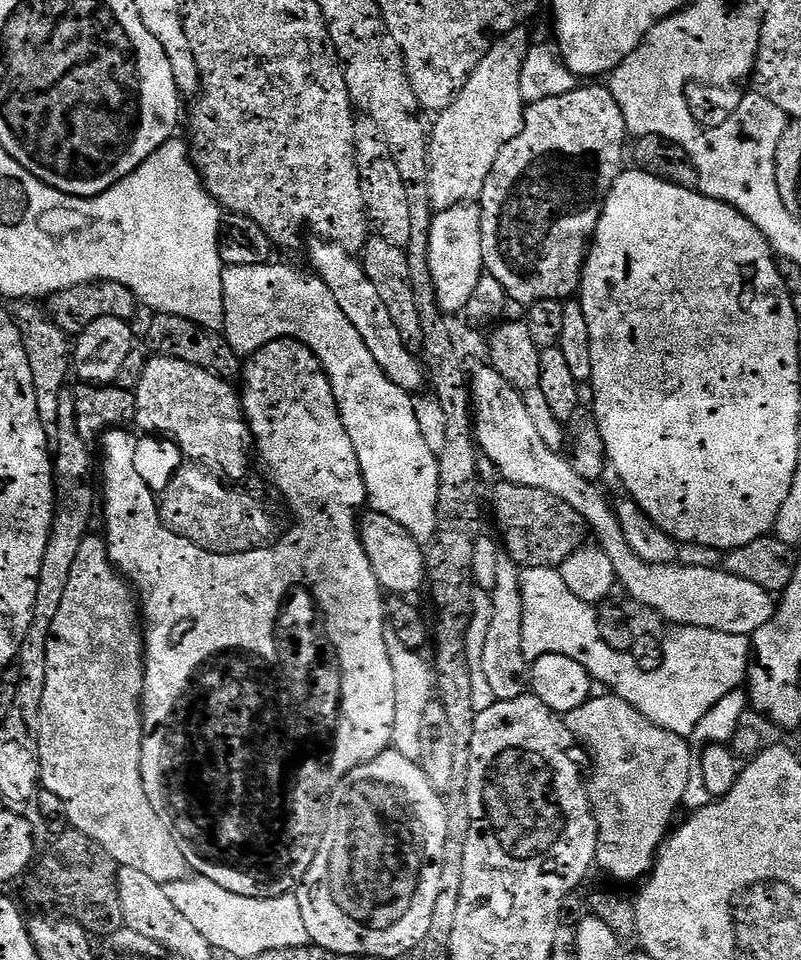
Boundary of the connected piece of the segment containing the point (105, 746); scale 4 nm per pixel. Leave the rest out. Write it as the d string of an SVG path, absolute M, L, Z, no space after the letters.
M90 534L78 546L78 555L74 558L74 567L70 570L70 582L66 582L66 590L62 594L62 606L58 606L58 614L54 618L54 626L50 626L50 638L46 650L46 694L42 694L42 718L40 719L40 733L38 734L38 754L40 755L40 782L43 788L50 790L50 794L58 794L62 802L66 802L68 823L75 831L86 834L110 858L114 858L121 868L138 870L154 878L154 882L166 885L178 882L189 875L190 869L174 834L154 814L154 806L150 806L150 798L146 798L146 790L142 782L142 758L144 757L144 714L142 701L144 699L144 638L142 631L142 612L138 607L134 588L125 577L116 571L108 556L108 541L103 535Z

